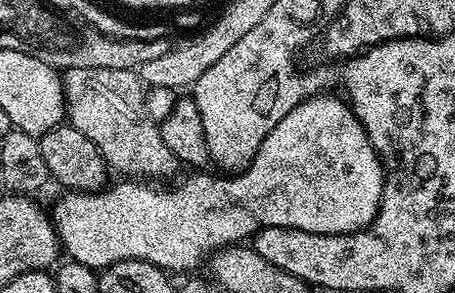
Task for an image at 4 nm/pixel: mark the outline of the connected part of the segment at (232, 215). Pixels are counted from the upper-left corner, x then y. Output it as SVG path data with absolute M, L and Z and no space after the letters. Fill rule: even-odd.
M336 93L317 94L306 101L302 101L270 129L270 133L264 135L262 145L258 153L253 157L251 165L243 171L225 177L223 174L204 175L208 173L188 173L181 183L176 183L172 191L168 185L157 185L152 181L120 181L113 182L99 191L77 191L75 189L64 193L64 196L50 207L52 224L56 227L56 236L60 239L60 246L66 252L67 258L73 263L81 263L93 269L103 269L114 265L118 261L130 261L141 259L150 265L160 267L163 271L175 273L175 271L192 271L200 262L221 251L224 247L243 244L251 240L264 227L293 227L302 229L306 233L322 233L323 235L349 235L355 231L363 231L374 221L374 217L380 211L380 202L384 192L384 166L381 163L380 155L371 144L366 129L360 123L359 118L352 111L352 108L341 96Z

